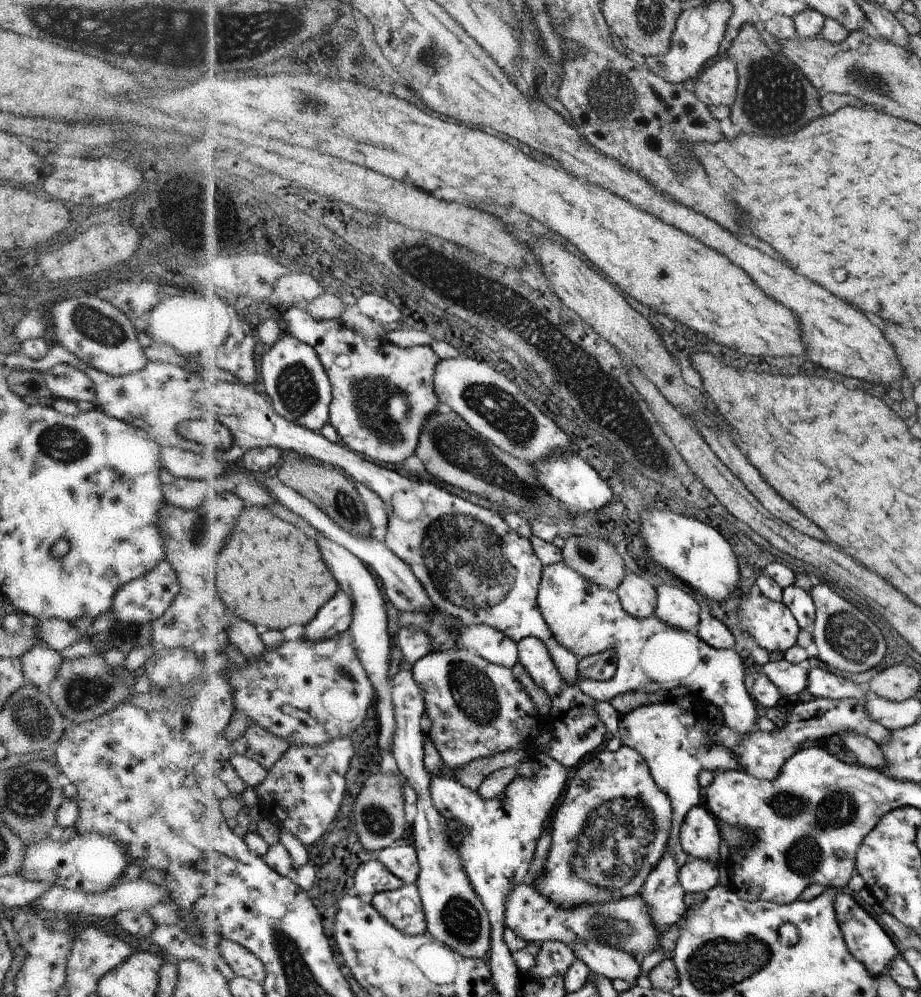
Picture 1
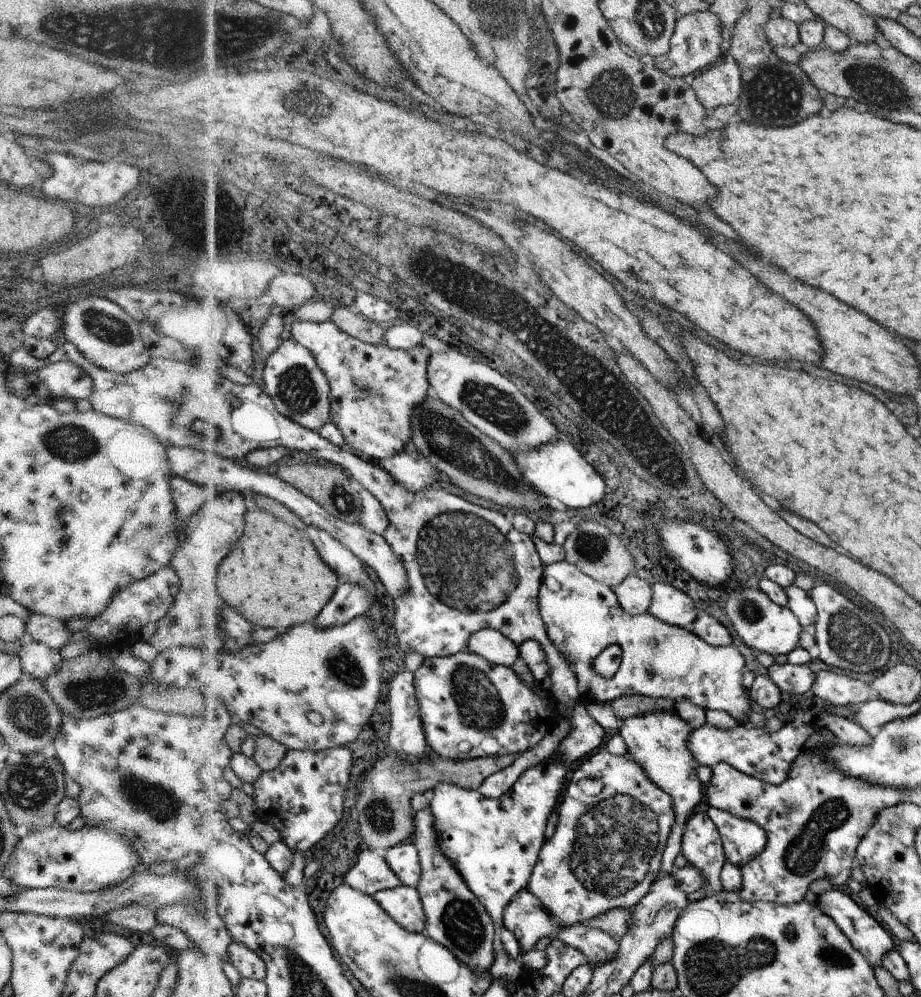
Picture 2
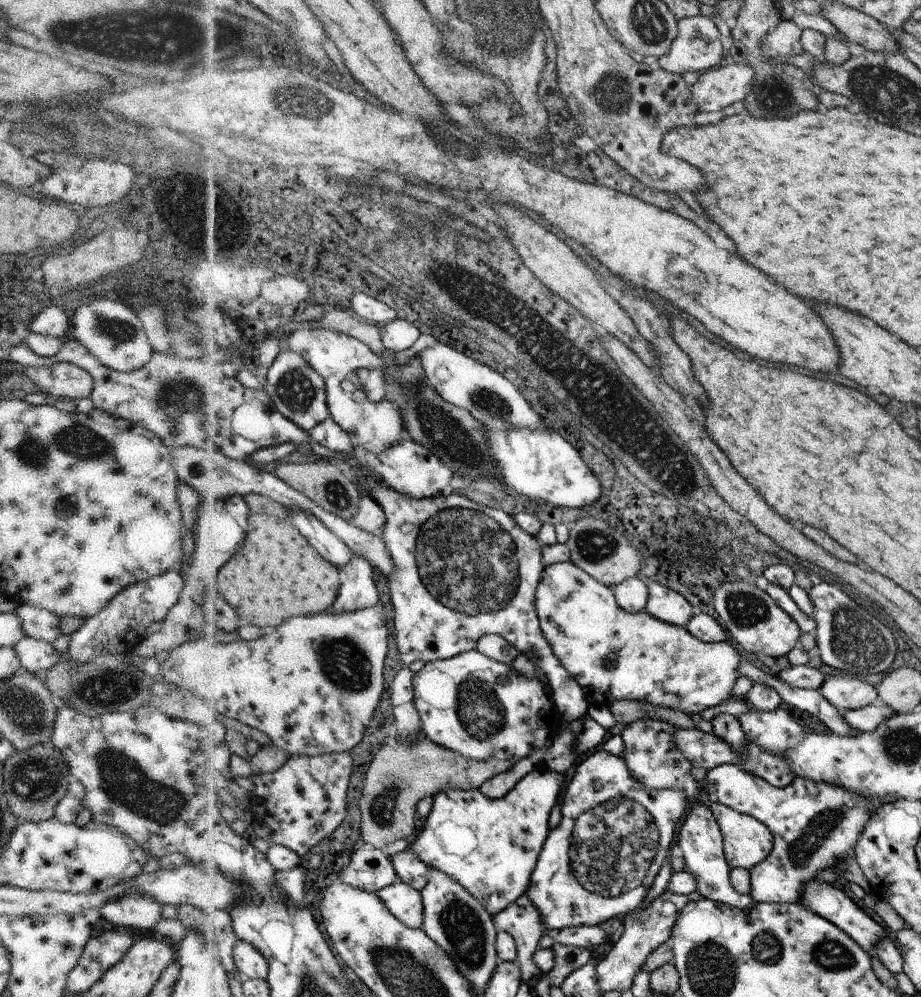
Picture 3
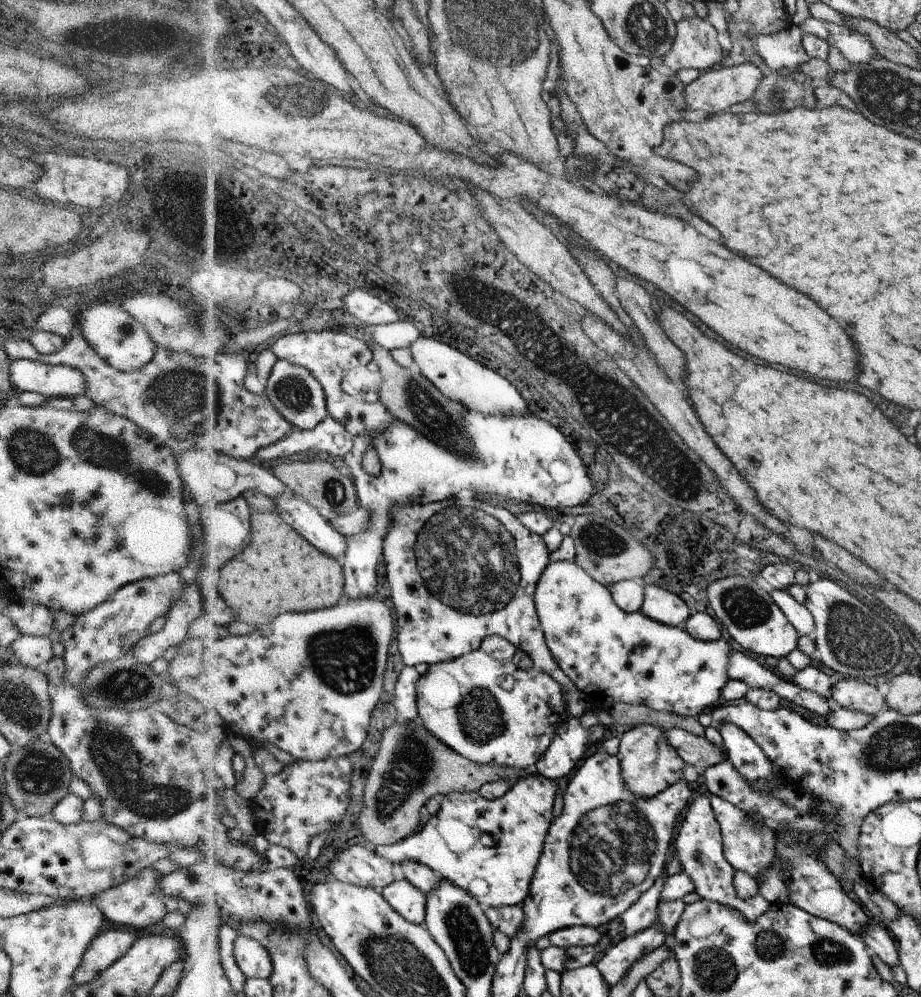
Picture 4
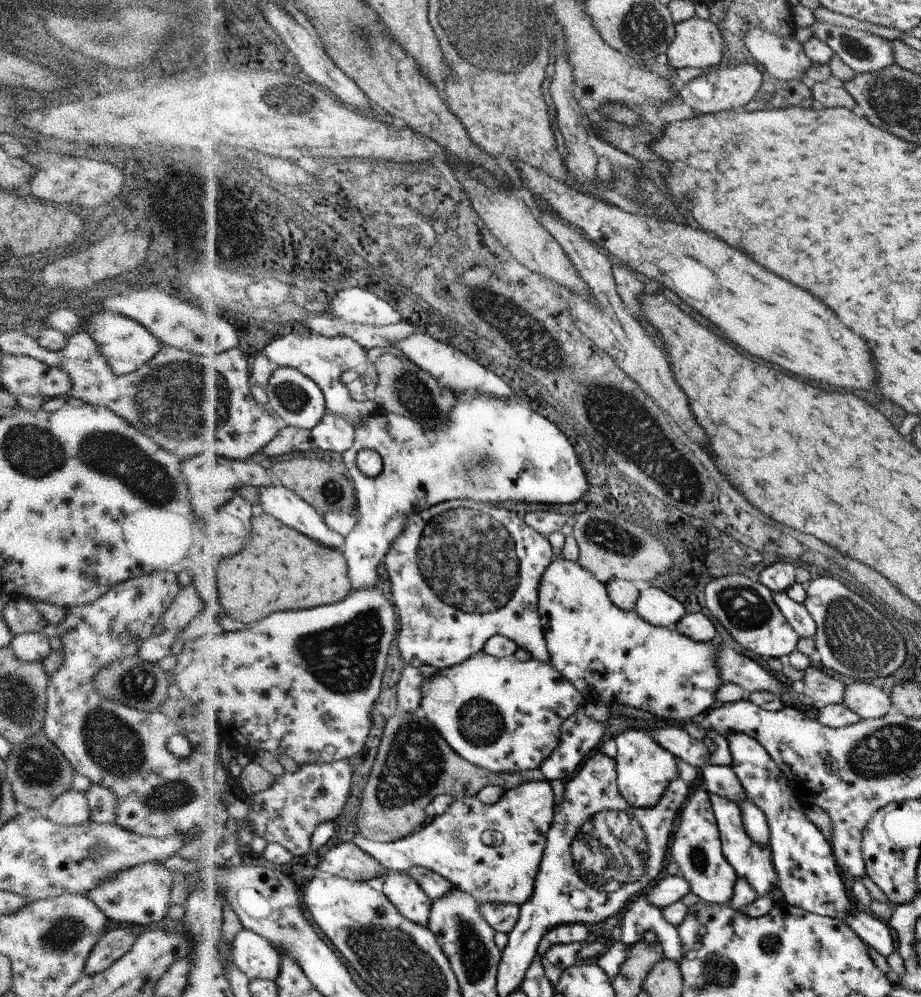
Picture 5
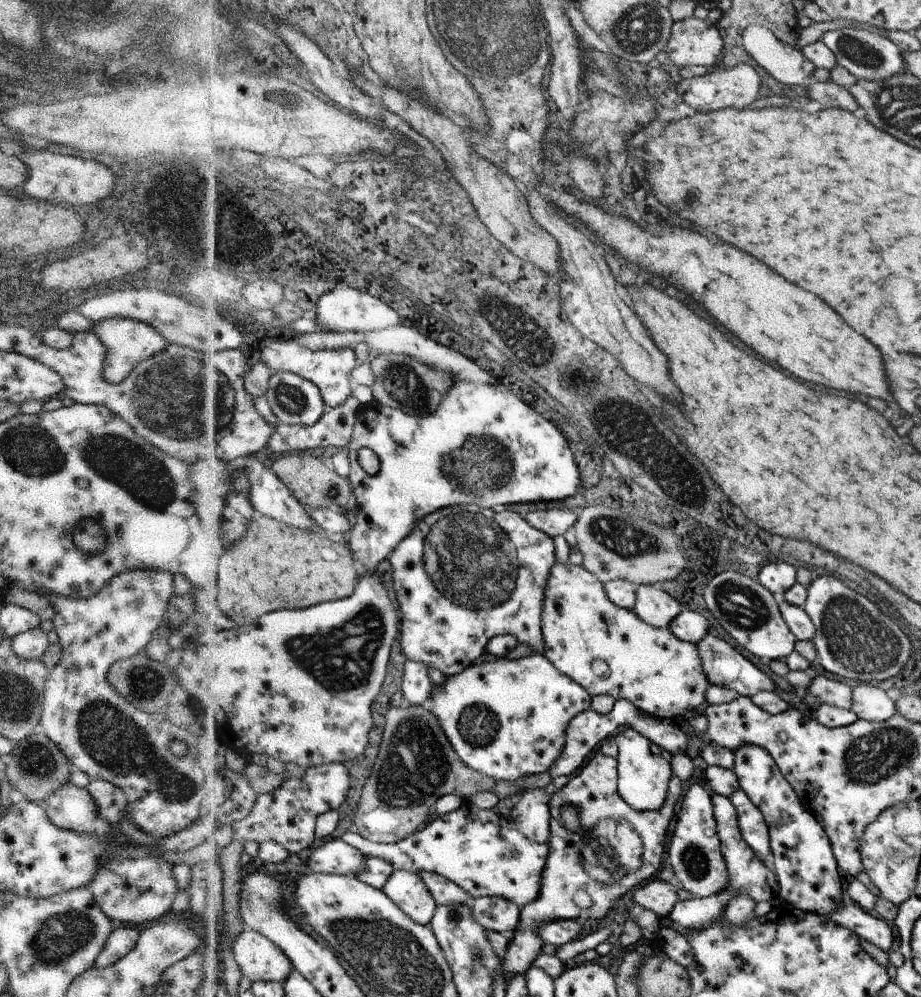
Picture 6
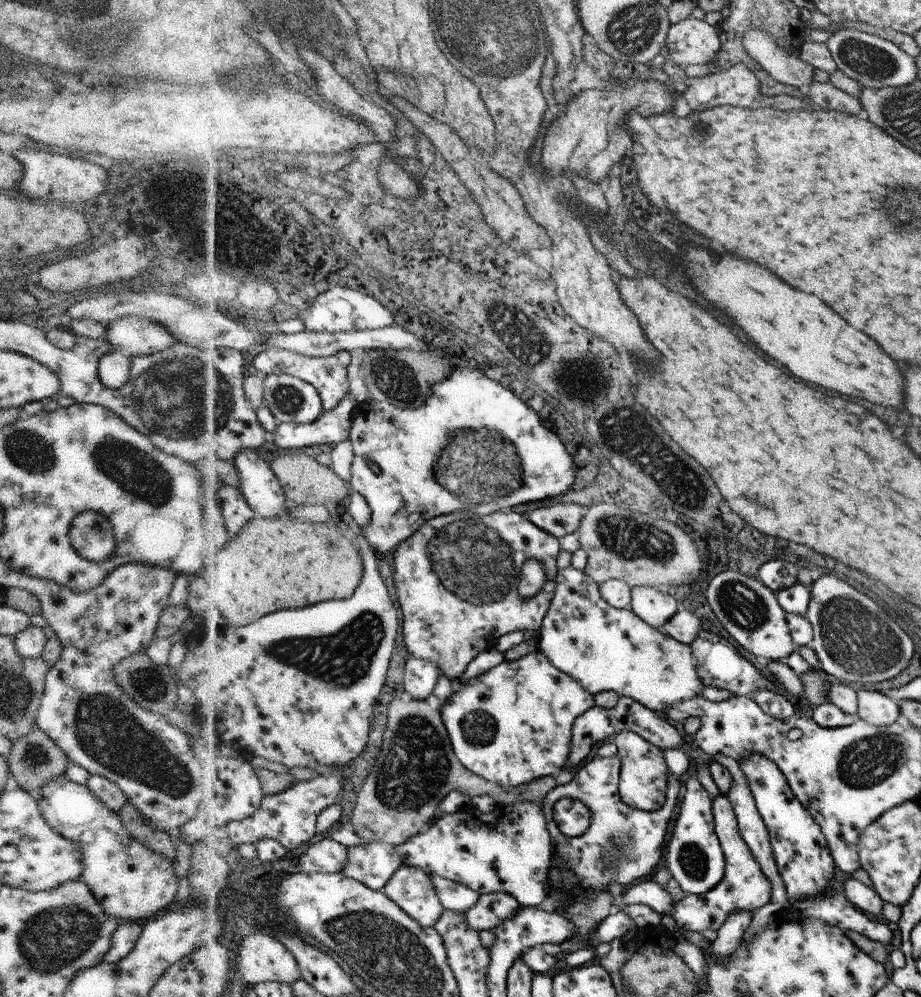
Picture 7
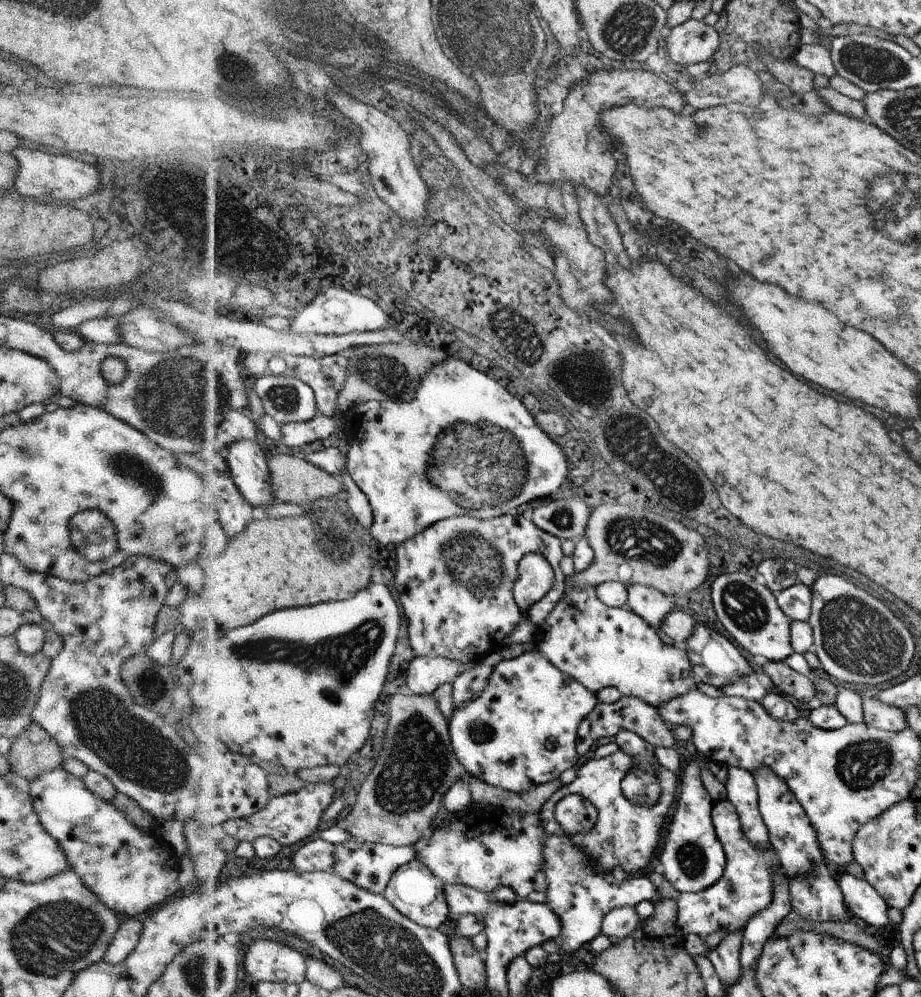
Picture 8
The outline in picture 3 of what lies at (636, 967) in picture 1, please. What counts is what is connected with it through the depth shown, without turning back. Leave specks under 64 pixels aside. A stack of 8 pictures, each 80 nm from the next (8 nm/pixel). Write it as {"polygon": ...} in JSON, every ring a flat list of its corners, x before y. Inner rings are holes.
{"polygon":[[580,925,577,927,561,928,553,934,554,940,560,944,596,950,600,944,611,938,599,925]]}

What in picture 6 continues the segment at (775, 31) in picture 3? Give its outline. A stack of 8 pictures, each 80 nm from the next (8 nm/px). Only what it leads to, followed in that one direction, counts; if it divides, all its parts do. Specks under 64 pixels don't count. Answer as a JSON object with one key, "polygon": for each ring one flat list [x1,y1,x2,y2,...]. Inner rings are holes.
{"polygon":[[750,25,743,32,743,46,745,50,778,82,782,84,804,84,804,80,811,77,815,69,814,64,810,62,799,47,793,48,790,44,780,41,776,35,768,28,760,25]]}

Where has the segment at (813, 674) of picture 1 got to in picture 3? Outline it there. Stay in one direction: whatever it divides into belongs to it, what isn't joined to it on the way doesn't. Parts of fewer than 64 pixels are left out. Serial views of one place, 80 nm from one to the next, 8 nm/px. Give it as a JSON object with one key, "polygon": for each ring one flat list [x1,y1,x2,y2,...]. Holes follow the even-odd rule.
{"polygon":[[848,673,828,675,819,691,835,709,861,709,874,702,877,690,864,679,858,680]]}

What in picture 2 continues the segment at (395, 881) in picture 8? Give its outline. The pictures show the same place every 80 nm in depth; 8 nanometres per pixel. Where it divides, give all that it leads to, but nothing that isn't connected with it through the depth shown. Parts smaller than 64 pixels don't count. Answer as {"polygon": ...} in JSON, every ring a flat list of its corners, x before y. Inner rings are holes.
{"polygon":[[400,885,376,894,376,900,404,928,415,933,427,933,427,914,420,888]]}

